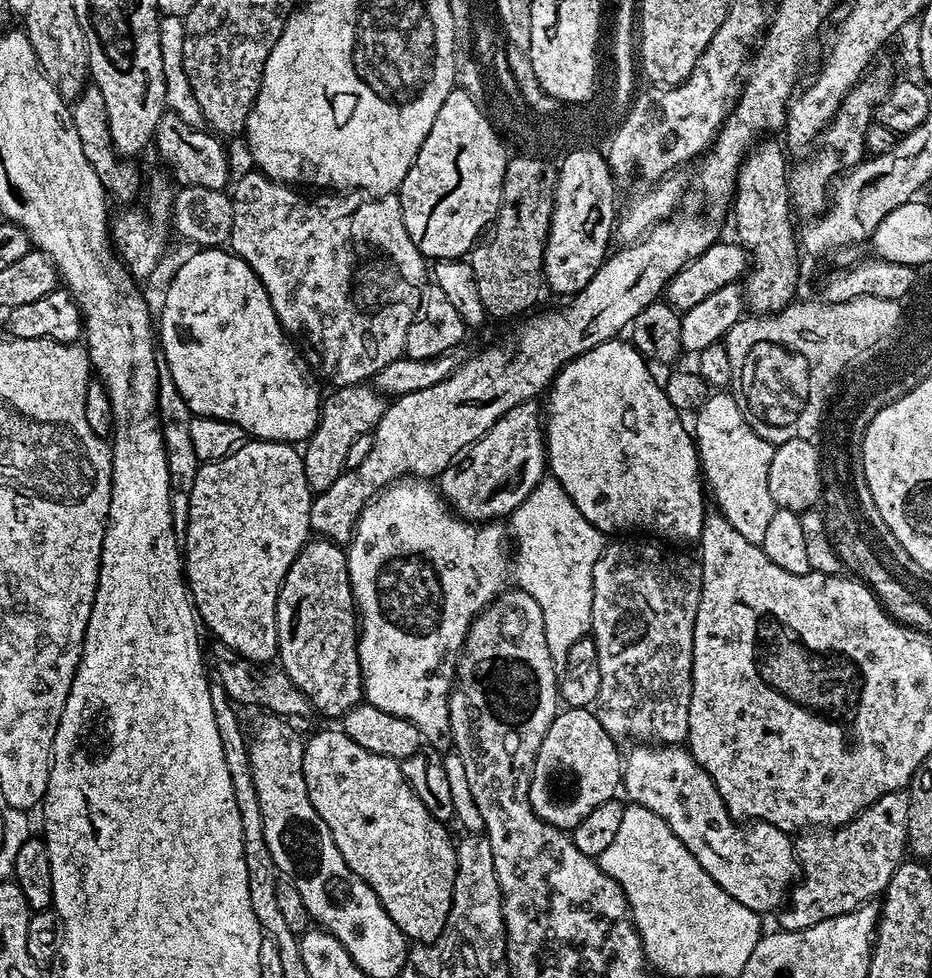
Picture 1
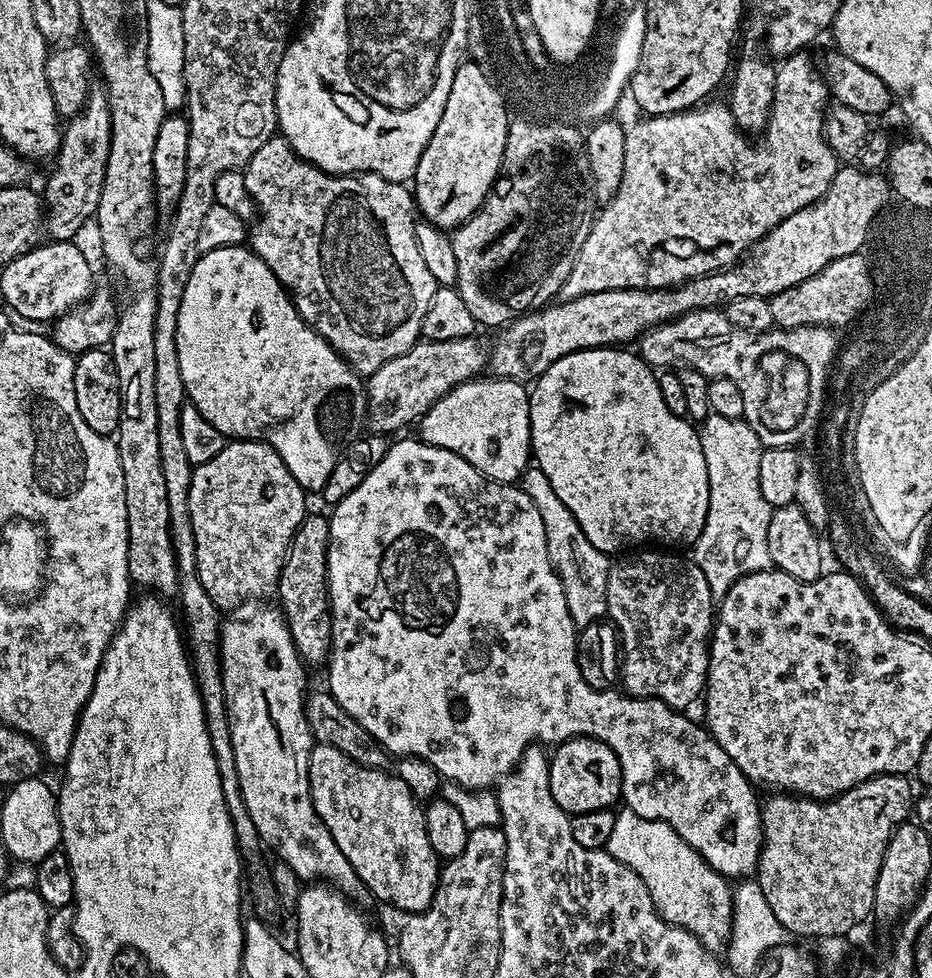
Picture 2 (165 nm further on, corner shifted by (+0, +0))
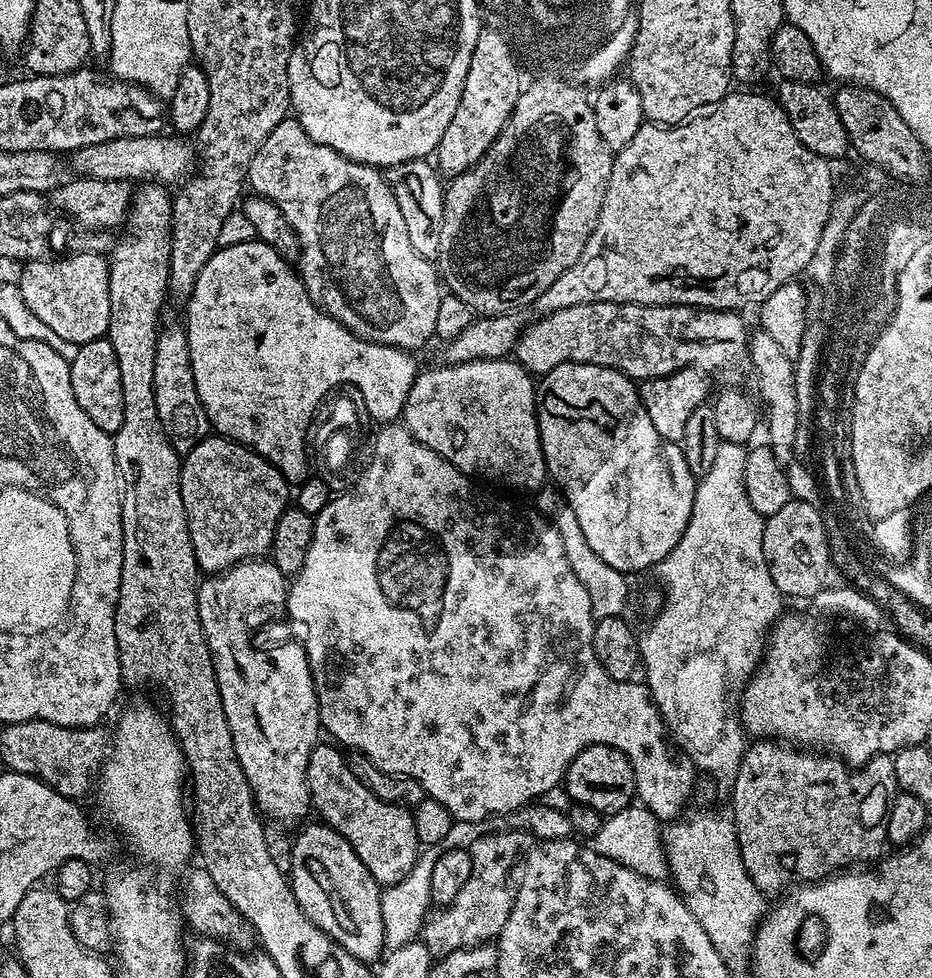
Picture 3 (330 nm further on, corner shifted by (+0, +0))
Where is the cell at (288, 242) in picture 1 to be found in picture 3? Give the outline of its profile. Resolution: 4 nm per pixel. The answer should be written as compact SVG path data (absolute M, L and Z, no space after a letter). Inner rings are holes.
M289 118L278 122L278 126L274 126L274 130L270 130L266 142L262 142L262 146L258 146L258 150L248 167L247 183L255 195L270 198L270 202L274 202L278 206L278 210L282 210L282 214L286 214L286 222L290 222L294 234L298 234L298 242L300 243L298 261L300 280L306 286L310 299L326 314L333 316L339 324L346 326L346 330L350 330L358 338L369 340L375 344L417 350L416 348L422 347L428 339L431 341L435 337L438 326L438 302L442 295L442 281L433 261L429 257L418 254L418 250L414 250L414 246L410 246L410 234L406 234L406 222L402 219L402 210L398 210L398 202L394 198L392 187L384 180L379 167L359 164L342 154L338 154L338 150L330 150L330 146L322 146L322 142L314 142L314 138L310 138L310 134L306 134L306 130L302 130L302 126L296 119Z

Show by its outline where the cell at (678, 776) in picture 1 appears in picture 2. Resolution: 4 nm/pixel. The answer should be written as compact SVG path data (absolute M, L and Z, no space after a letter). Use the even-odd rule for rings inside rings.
M419 438L400 440L397 444L396 441L389 443L388 453L382 462L378 462L378 466L362 478L360 485L346 494L346 498L334 505L328 516L328 525L328 611L332 614L332 649L328 651L326 661L326 688L338 706L342 706L358 726L364 727L385 752L396 758L416 756L428 762L445 781L473 790L488 790L499 785L519 764L527 748L537 742L544 746L559 746L576 736L590 736L614 750L620 763L622 800L631 812L669 824L715 872L725 878L748 878L755 873L760 861L760 847L764 844L764 827L760 821L762 804L759 799L756 801L757 789L752 781L738 770L707 727L700 725L699 728L688 714L661 700L644 700L641 696L630 696L620 690L595 688L582 678L576 657L578 629L566 602L564 584L552 566L542 514L538 514L538 506L534 506L530 494L526 494L523 487L489 480L470 466L466 458L445 448L425 444Z

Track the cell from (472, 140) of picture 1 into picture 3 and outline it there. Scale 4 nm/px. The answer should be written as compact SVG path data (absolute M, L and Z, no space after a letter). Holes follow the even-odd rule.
M485 27L478 42L474 42L474 54L470 58L470 70L466 70L458 110L454 110L454 118L450 118L450 126L446 126L446 134L442 134L434 153L435 167L448 178L465 172L486 154L502 126L506 126L522 91L516 56L508 45L511 44L509 37L492 28Z

